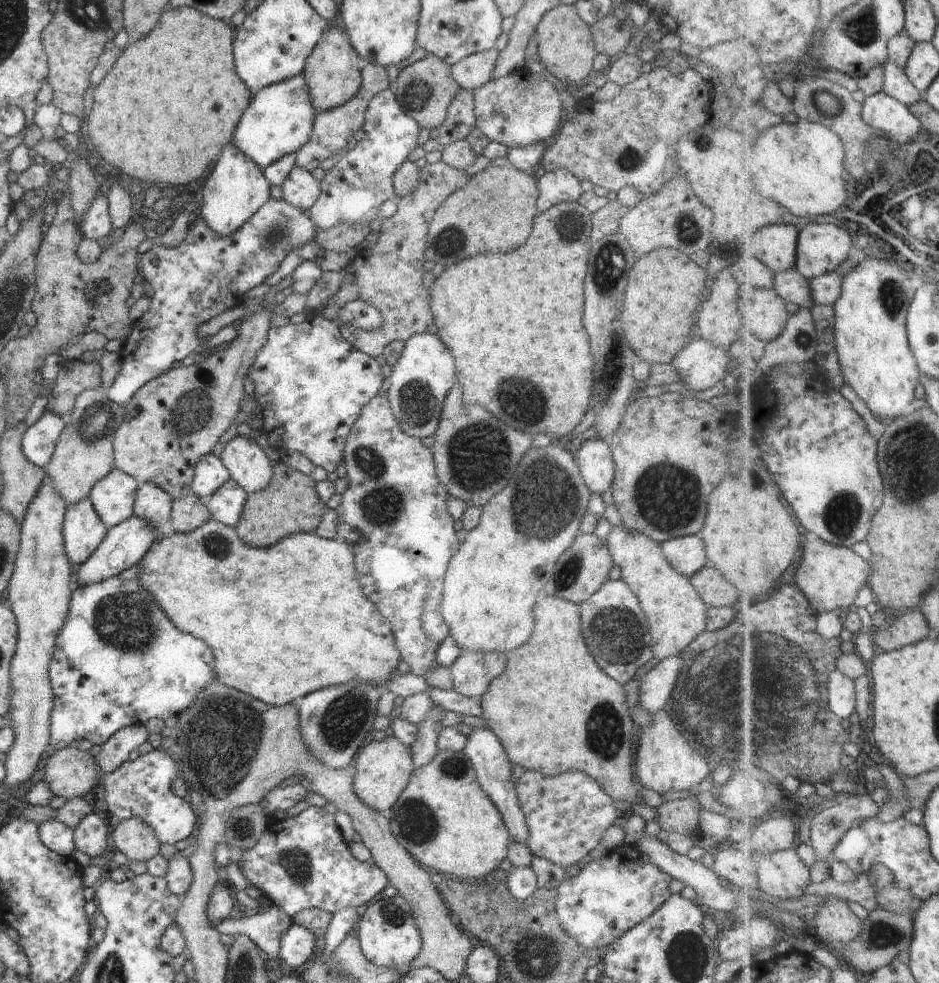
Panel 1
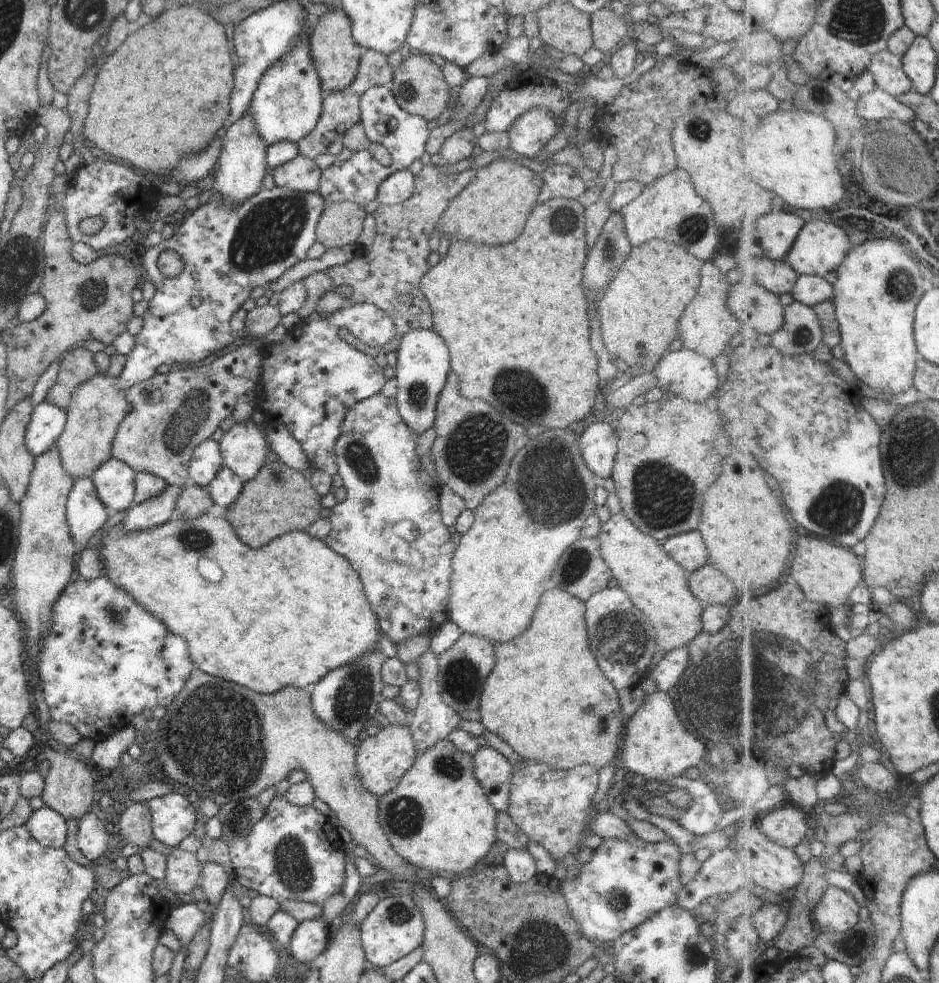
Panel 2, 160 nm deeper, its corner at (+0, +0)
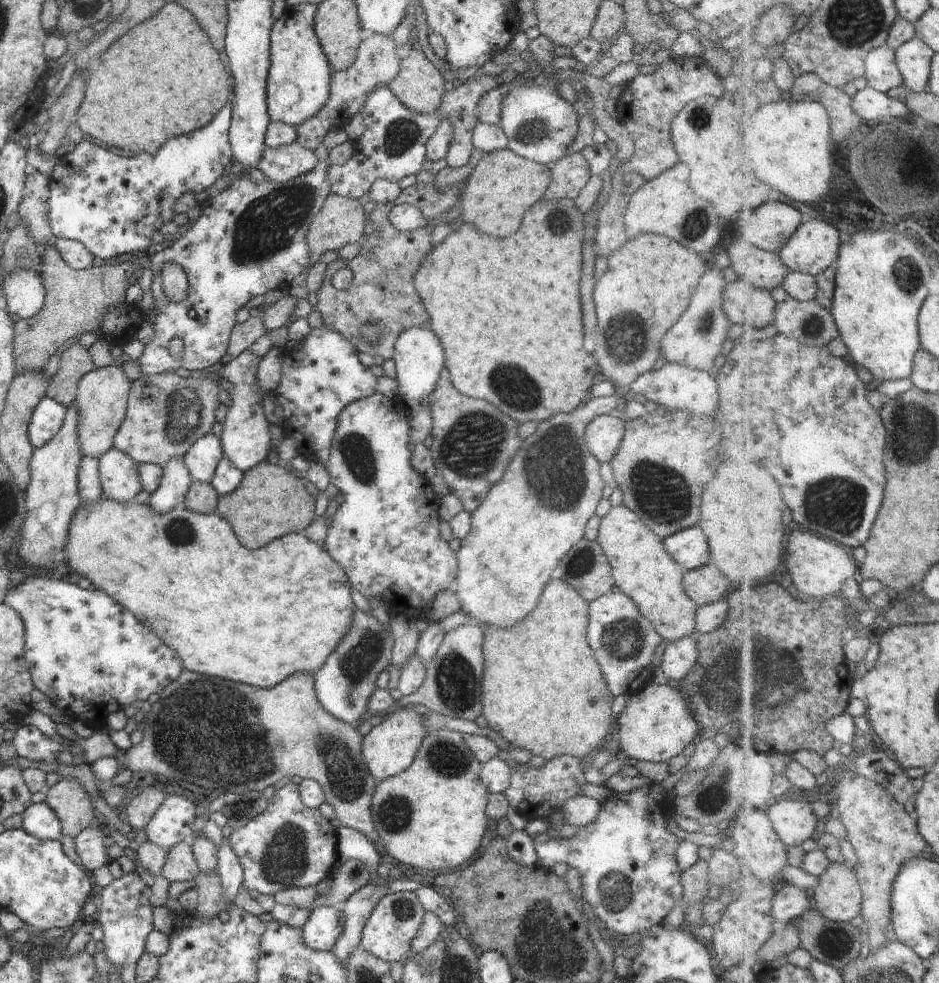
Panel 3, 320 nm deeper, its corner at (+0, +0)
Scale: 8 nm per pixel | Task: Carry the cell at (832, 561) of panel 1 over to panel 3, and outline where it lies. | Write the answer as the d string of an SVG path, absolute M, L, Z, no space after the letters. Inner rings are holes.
M794 530L789 542L785 570L792 572L796 586L806 596L812 596L814 599L834 598L841 594L842 586L846 580L856 577L857 562L842 544L822 538L808 530Z

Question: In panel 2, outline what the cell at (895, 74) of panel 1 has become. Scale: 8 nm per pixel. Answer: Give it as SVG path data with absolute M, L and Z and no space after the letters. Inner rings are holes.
M889 49L878 54L869 70L876 76L877 87L896 98L903 97L915 88L915 83L905 70L903 58Z

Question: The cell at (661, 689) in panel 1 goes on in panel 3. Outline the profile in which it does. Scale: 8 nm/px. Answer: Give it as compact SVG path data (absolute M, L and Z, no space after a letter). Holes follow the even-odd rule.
M690 634L680 640L670 641L664 650L660 668L669 679L680 680L691 672L696 658L698 658L698 648L696 640Z

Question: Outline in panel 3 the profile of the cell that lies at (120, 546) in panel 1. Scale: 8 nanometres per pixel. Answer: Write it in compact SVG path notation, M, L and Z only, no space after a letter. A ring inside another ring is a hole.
M174 458L162 468L159 486L152 492L148 502L148 506L158 514L166 514L170 510L183 507L186 494L193 482L184 466L183 458Z

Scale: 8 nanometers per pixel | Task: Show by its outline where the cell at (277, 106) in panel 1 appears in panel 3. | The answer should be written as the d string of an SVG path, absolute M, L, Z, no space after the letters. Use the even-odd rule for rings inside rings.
M286 6L270 32L270 70L266 84L268 118L296 128L314 118L324 108L330 95L331 68L314 32L317 6Z

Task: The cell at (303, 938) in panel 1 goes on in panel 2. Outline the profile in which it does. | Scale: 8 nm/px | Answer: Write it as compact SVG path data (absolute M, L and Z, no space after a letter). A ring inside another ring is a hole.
M316 918L298 924L290 938L291 957L300 963L316 963L329 946L329 924L325 918Z

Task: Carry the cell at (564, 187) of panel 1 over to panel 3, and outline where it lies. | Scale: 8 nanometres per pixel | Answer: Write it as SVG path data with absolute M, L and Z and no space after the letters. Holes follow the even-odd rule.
M574 150L549 169L552 182L544 192L546 200L575 199L591 178L588 162Z

